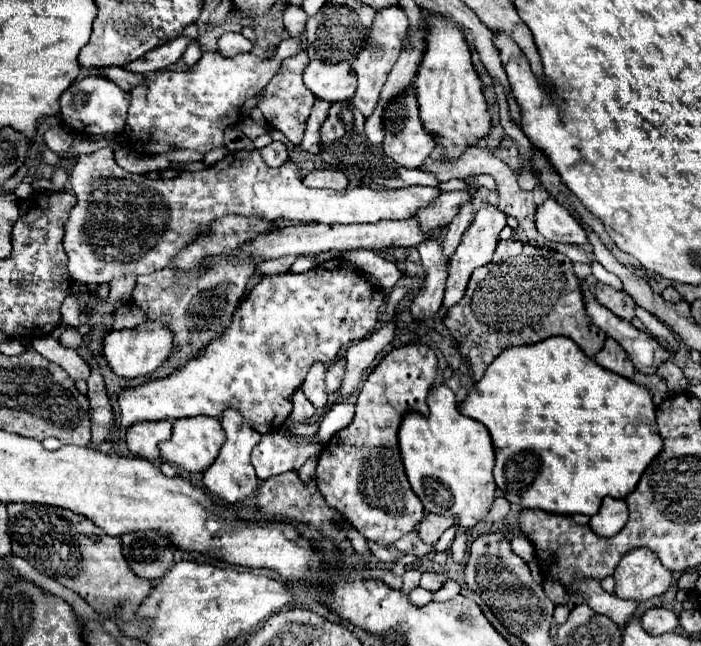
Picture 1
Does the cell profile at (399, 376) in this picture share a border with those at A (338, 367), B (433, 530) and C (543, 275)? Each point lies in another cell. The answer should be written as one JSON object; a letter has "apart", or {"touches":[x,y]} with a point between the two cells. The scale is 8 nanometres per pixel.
{"A":"apart","B":{"touches":[421,520]},"C":"apart"}

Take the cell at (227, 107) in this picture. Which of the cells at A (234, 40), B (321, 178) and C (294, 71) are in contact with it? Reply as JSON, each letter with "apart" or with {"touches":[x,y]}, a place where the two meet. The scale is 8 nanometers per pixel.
{"A":{"touches":[232,56]},"B":"apart","C":{"touches":[269,81]}}

